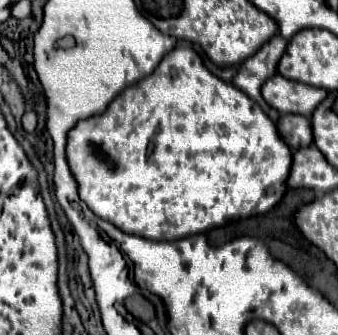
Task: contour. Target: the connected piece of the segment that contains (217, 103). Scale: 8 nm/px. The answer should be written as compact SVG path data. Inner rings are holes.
M172 49L156 67L152 75L146 79L138 81L136 85L124 89L104 113L82 119L76 123L76 127L68 133L68 147L66 147L66 157L68 165L72 169L74 179L78 181L78 191L80 199L94 211L94 215L114 223L118 229L126 233L136 233L144 239L156 239L156 241L172 241L172 239L186 239L210 229L216 229L224 225L228 219L238 219L238 217L252 217L260 213L268 213L274 205L278 205L286 193L286 181L288 181L288 171L292 167L292 151L290 147L280 139L276 125L272 119L244 95L240 89L234 89L232 83L224 83L222 79L214 77L202 63L200 55L196 55L192 49Z

